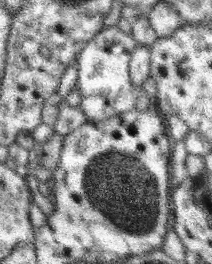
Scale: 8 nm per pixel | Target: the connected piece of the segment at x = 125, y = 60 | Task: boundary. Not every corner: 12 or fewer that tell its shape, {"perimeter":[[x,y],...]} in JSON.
{"perimeter":[[116,25],[78,53],[79,107],[97,123],[154,108],[132,85],[137,46]]}

